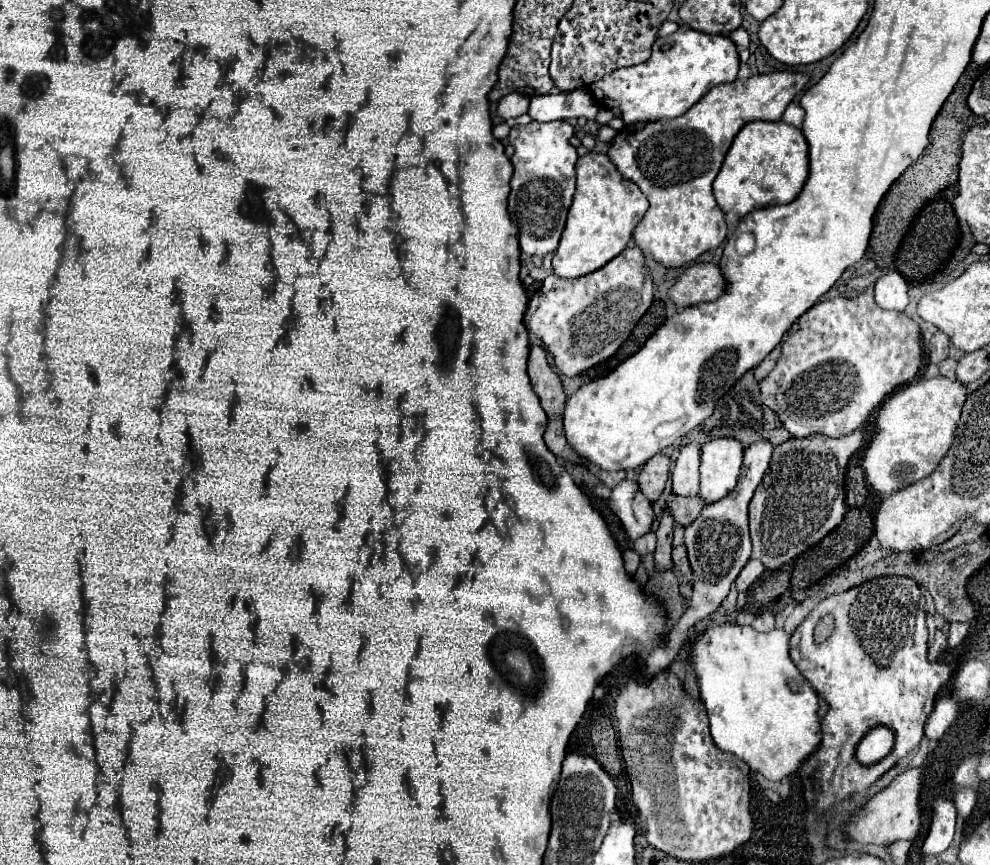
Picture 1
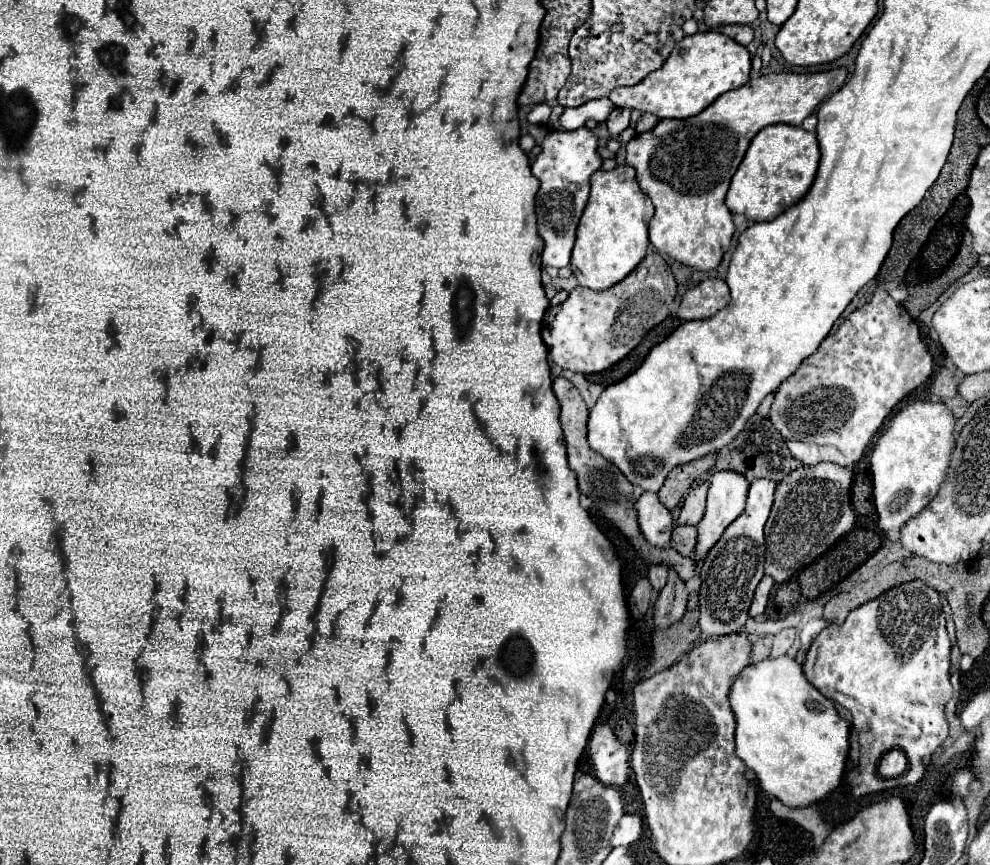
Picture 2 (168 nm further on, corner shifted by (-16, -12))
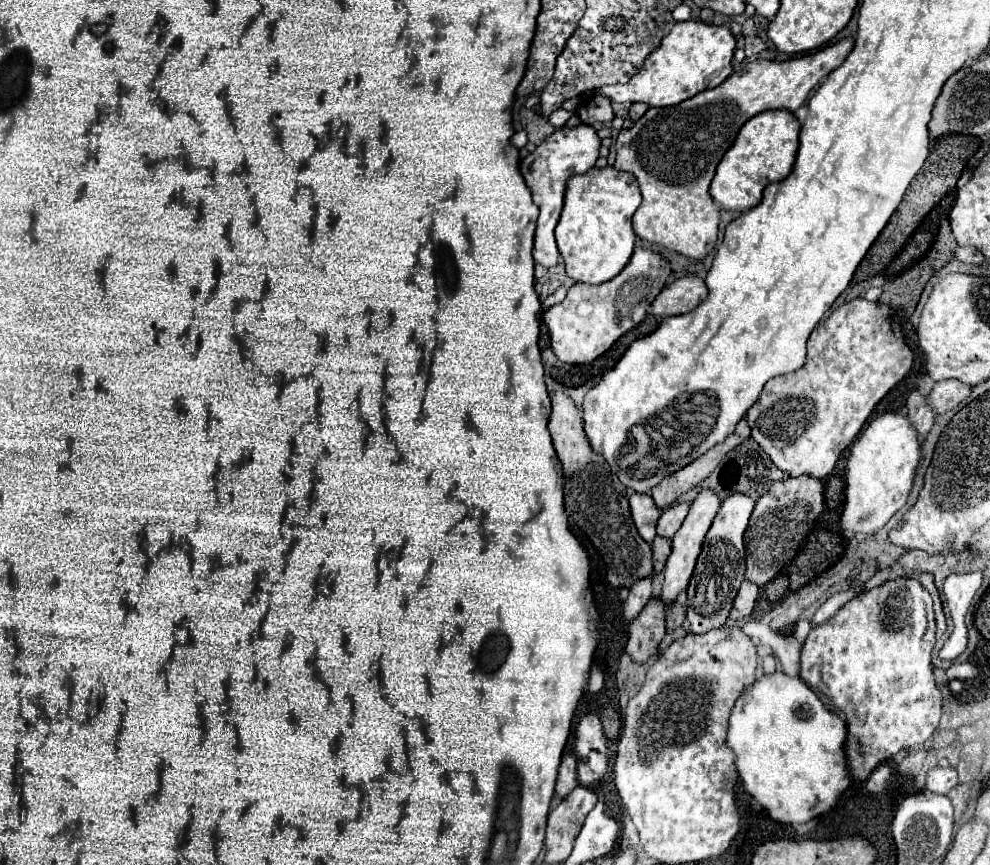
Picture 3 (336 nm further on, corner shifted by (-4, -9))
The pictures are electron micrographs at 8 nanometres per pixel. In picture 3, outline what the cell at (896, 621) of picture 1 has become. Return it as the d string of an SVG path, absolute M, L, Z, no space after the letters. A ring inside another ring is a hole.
M900 577L850 599L826 625L812 627L808 633L802 645L800 677L830 699L844 699L838 707L846 715L848 735L844 751L854 781L866 781L878 763L888 761L902 749L926 743L936 731L942 713L942 693L936 687L932 667L934 627L930 593L918 579ZM902 705L928 705L928 711L906 711Z

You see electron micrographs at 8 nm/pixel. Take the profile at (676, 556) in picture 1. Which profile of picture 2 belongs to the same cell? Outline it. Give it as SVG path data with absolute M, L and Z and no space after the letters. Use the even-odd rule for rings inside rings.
M556 378L554 384L554 394L556 398L560 400L560 424L562 424L562 432L564 432L564 440L566 440L566 446L568 446L568 462L570 462L570 468L578 474L578 488L582 494L586 494L588 498L592 498L596 502L596 508L600 510L600 514L612 522L612 526L632 544L634 552L638 558L642 558L646 564L664 564L668 568L674 568L676 574L682 578L682 580L690 580L694 574L696 574L696 564L692 558L684 558L680 556L676 550L672 548L652 548L640 528L638 528L638 516L636 516L636 508L634 508L634 502L632 502L632 484L622 476L622 472L618 474L618 468L604 460L600 454L596 454L590 446L588 446L588 440L586 440L586 424L588 424L588 406L584 402L584 398L580 396L580 392L576 390L576 386L572 382L568 382L566 378Z

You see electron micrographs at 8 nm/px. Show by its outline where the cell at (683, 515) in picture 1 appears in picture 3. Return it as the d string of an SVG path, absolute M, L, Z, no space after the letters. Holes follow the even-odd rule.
M656 537L652 543L652 551L654 551L654 573L660 573L666 565L666 559L670 555L672 543L668 537Z

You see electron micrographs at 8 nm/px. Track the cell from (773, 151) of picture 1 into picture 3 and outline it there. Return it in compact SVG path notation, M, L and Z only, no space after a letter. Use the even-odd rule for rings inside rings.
M784 109L752 117L752 121L748 121L748 125L740 129L732 149L728 149L718 165L718 171L710 185L710 195L714 197L714 201L730 211L748 211L756 207L768 183L786 179L792 173L798 151L798 133L798 119L792 113L784 113Z

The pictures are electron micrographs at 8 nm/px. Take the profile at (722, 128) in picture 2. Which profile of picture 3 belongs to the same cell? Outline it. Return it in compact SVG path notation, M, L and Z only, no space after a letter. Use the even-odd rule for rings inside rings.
M844 39L834 43L818 53L796 57L790 61L750 61L742 71L732 73L722 85L702 91L692 99L674 105L670 109L648 109L644 117L640 117L630 129L622 129L616 139L616 163L614 167L620 171L630 171L642 191L642 205L634 213L634 231L640 239L650 241L654 245L666 247L674 253L680 253L688 259L704 259L716 245L718 237L718 221L720 209L710 197L710 183L716 173L716 167L724 153L732 147L742 125L758 113L770 109L786 109L796 111L806 103L810 91L820 83L824 75L830 75L852 51L854 41Z

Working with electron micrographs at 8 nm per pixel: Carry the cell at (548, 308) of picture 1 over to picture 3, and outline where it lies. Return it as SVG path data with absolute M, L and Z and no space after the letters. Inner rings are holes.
M634 249L630 263L614 279L600 285L572 285L560 305L542 313L556 359L564 363L590 363L606 353L626 331L636 327L646 317L648 307L664 289L668 277L670 265L662 255L650 249Z

